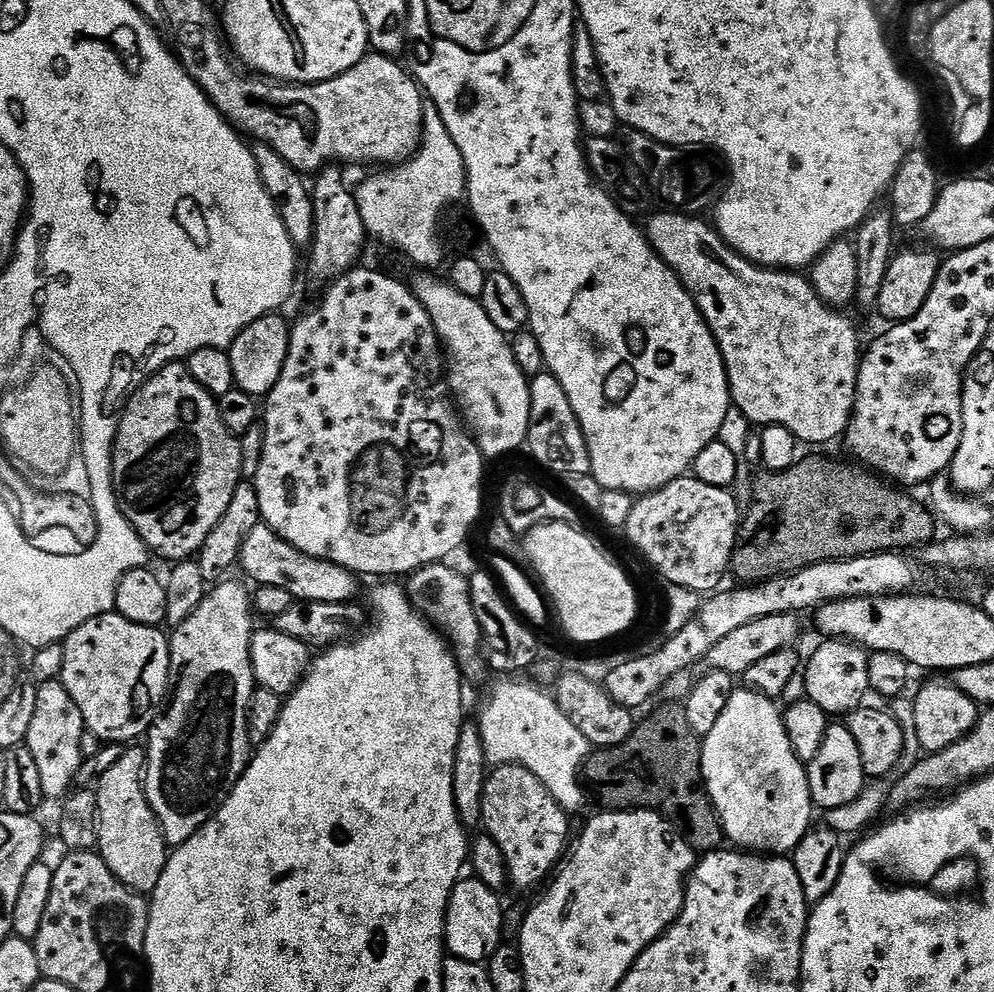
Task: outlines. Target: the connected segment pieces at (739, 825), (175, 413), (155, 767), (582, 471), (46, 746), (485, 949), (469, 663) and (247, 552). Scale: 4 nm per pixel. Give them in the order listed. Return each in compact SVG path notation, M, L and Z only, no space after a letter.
M733 691L730 702L726 702L726 710L722 710L722 718L718 718L718 722L714 722L714 730L703 737L700 753L704 786L720 816L725 837L729 841L733 840L737 849L751 850L756 854L791 854L814 824L808 769L790 746L784 717L777 701L761 692L743 691Z
M177 362L168 364L162 371L151 376L147 382L140 387L128 402L128 407L124 409L123 416L120 417L120 429L116 431L116 443L112 445L112 482L116 485L116 494L120 501L120 509L124 512L124 517L132 523L134 530L144 539L144 545L153 553L165 556L171 562L187 561L195 557L200 551L200 547L206 542L210 530L218 526L218 518L226 514L226 506L230 506L230 498L234 498L234 490L242 482L241 472L243 470L243 450L241 441L233 432L226 430L226 422L222 422L222 414L217 397L212 396L190 374L187 363Z
M232 579L211 587L197 609L170 632L174 695L148 730L144 774L144 793L169 846L186 843L224 805L250 759L248 709L252 707L252 694L257 687L250 658L254 600L250 590Z
M545 370L538 376L531 377L532 389L530 390L530 426L528 427L527 451L532 451L532 456L544 468L552 472L561 472L565 478L587 476L591 473L590 454L588 443L584 437L582 426L574 414L574 406L570 406L570 398L566 398L566 390L562 390L562 382L551 372Z
M59 679L43 681L36 690L36 709L34 722L30 722L30 734L26 746L34 754L38 774L42 777L42 790L50 799L64 798L73 791L77 783L79 768L86 759L84 752L86 729L82 710L70 698L70 694Z
M461 878L457 880L454 890L452 891L452 897L448 899L448 913L444 915L444 942L447 948L447 951L451 953L453 957L457 960L469 960L475 964L484 964L488 961L490 957L494 954L494 950L498 950L502 943L502 937L500 935L504 932L504 908L500 905L501 897L494 891L490 886L483 884L481 880L475 878Z
M449 563L431 564L411 573L406 582L406 591L412 599L412 604L436 624L451 642L459 668L465 672L465 683L470 686L484 683L487 676L490 676L489 663L484 653L486 635L473 608L469 577L450 567Z
M261 522L257 528L250 530L250 538L240 551L239 567L257 585L269 584L282 586L282 590L290 590L296 600L317 600L318 602L334 602L343 604L351 601L356 592L357 573L338 566L334 562L326 562L314 558L310 554L302 554L290 542L276 535L267 524Z

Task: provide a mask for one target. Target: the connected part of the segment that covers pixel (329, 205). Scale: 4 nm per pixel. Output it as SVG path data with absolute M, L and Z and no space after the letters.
M328 165L320 170L312 186L312 201L315 206L315 238L310 249L310 268L313 276L322 284L339 279L355 267L368 240L360 209L351 187L347 186L343 169L339 165Z

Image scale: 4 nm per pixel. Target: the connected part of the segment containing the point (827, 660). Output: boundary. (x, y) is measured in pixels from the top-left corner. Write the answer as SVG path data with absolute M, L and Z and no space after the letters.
M825 639L812 652L812 657L807 657L806 667L803 669L806 680L807 699L813 700L829 717L840 718L845 714L851 714L865 703L870 696L870 670L868 669L869 651L867 648L847 640Z

